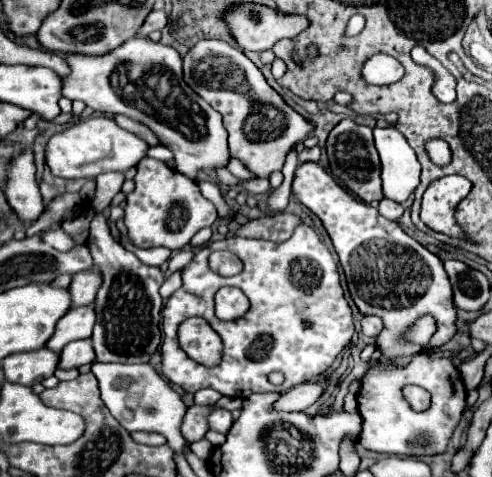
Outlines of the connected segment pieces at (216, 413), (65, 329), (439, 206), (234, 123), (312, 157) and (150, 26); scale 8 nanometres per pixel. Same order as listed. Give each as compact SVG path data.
M214 409L208 415L208 423L210 423L210 429L214 429L218 433L226 433L232 427L232 415L226 409Z
M94 303L84 305L84 307L72 307L56 325L56 333L52 339L46 343L52 351L60 353L64 345L70 341L78 339L88 339L92 337L92 327L94 327L96 315L94 315Z
M448 175L435 180L424 193L422 199L422 221L438 233L444 233L454 239L464 239L463 232L454 218L456 205L472 188L472 184L461 175Z
M198 41L184 57L184 81L224 117L232 157L240 159L258 177L280 171L288 151L314 129L266 83L260 69L238 47L226 41Z
M318 146L312 148L305 148L298 153L300 164L305 162L318 162L320 159L321 151Z
M152 11L152 13L146 17L140 33L142 33L142 35L150 35L152 31L162 31L162 29L166 27L166 23L168 23L166 11Z

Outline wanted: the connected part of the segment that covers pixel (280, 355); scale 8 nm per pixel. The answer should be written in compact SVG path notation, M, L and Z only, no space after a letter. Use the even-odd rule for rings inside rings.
M300 225L284 243L226 237L208 243L194 253L194 259L182 269L184 285L172 293L162 309L164 339L160 345L162 373L188 393L212 387L226 397L244 399L260 391L284 393L300 383L320 377L350 343L354 335L352 311L340 287L338 265L314 229ZM212 251L232 251L244 263L242 273L222 277L208 267ZM232 285L242 289L250 299L250 311L236 321L220 321L214 315L214 295L220 287ZM188 317L202 317L222 337L224 359L212 369L204 369L184 355L178 345L178 325ZM270 371L282 371L286 381L276 387L268 381Z

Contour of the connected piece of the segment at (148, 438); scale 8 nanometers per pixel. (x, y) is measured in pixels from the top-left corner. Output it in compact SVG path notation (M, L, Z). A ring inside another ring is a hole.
M136 431L136 433L132 433L132 437L134 437L134 441L144 443L144 445L164 445L166 443L164 435L150 433L150 431Z

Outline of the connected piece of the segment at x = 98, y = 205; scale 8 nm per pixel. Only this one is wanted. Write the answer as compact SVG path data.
M102 173L102 175L98 175L92 207L98 213L102 213L110 205L112 197L122 189L122 183L124 183L124 173Z

